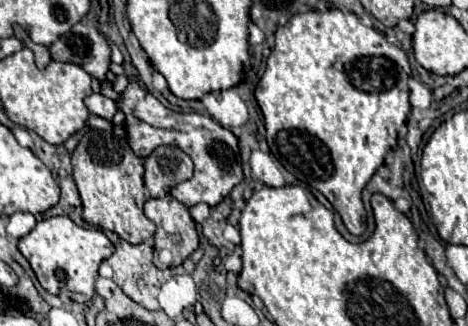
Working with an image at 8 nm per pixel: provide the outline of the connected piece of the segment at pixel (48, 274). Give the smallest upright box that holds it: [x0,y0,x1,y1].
[19,215,115,301]

